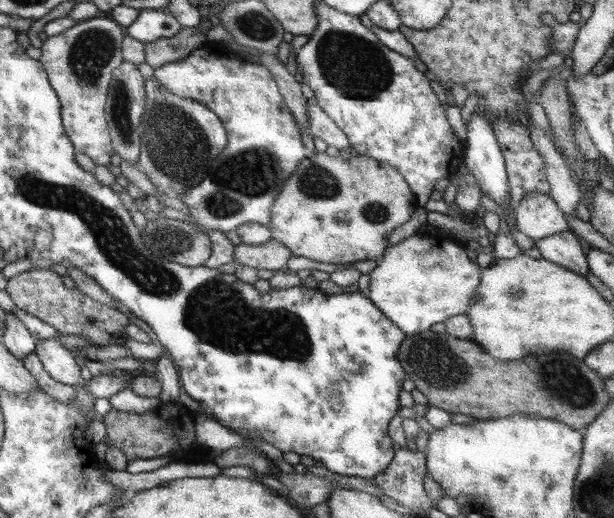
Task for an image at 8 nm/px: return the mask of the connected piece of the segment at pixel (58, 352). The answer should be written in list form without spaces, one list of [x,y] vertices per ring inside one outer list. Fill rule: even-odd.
[[[58,338],[36,340],[35,353],[43,368],[61,383],[75,386],[85,382],[80,375],[81,366],[74,359],[74,350],[63,346]]]

